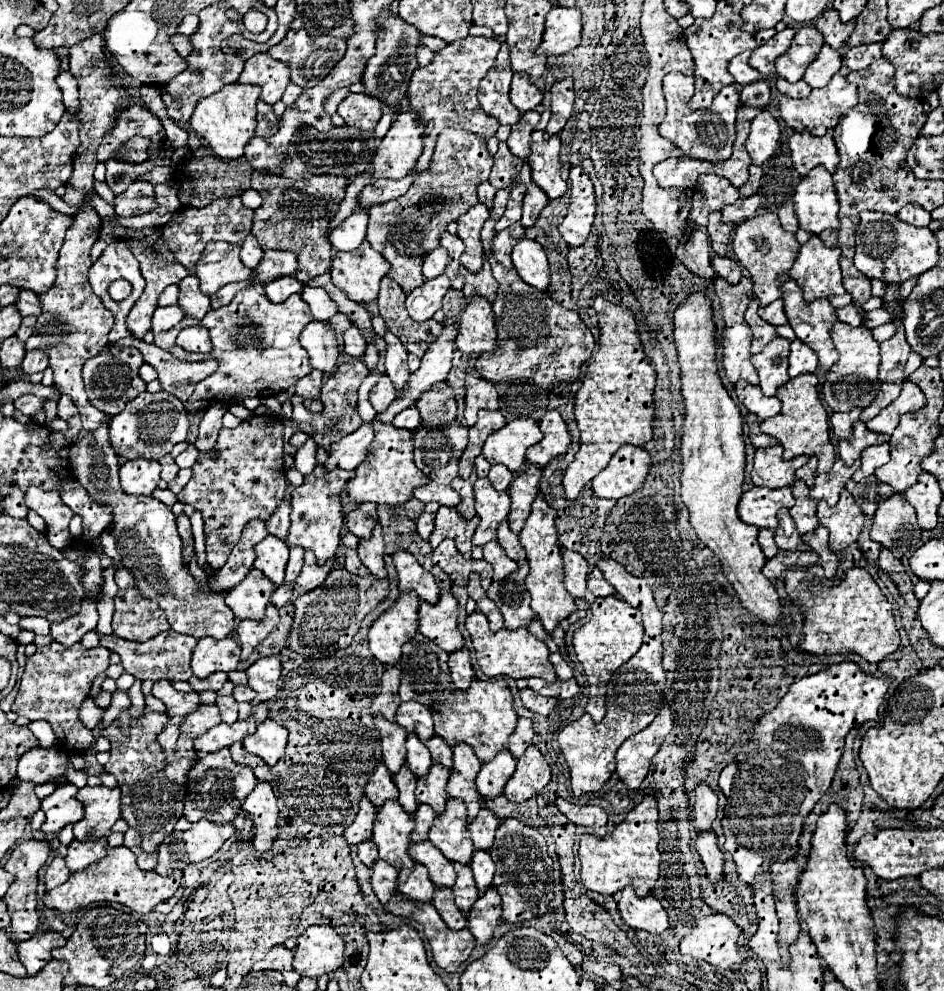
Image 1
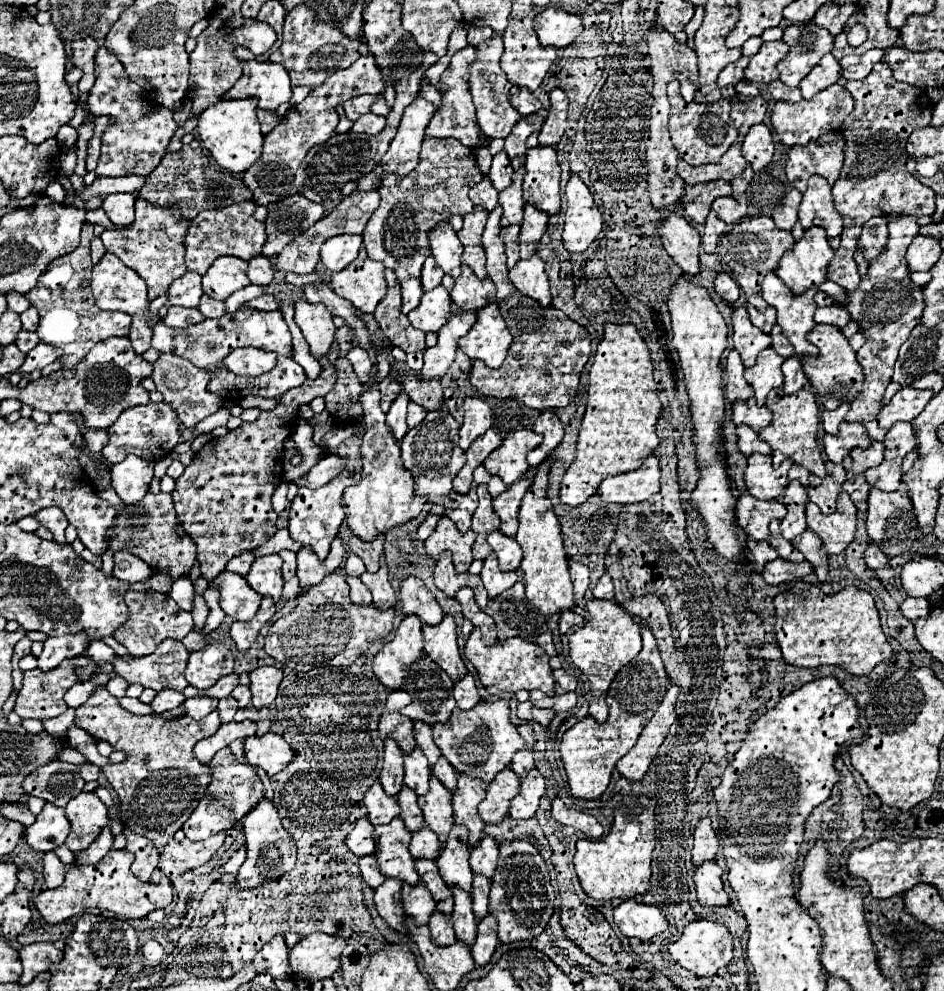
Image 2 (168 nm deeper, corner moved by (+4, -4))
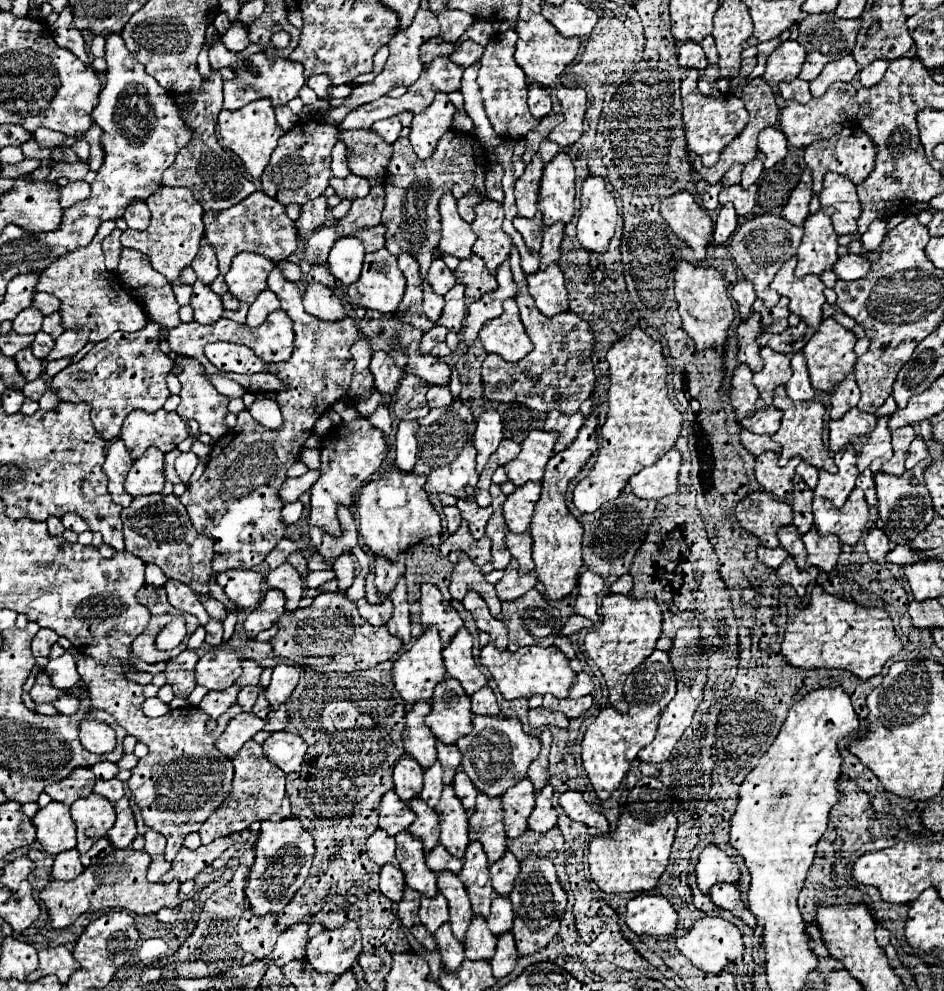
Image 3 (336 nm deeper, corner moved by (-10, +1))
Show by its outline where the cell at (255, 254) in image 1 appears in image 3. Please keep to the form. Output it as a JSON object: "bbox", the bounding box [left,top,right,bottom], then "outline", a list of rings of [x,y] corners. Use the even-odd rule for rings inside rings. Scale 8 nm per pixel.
{"bbox":[179,268,359,572],"outline":[[[279,268],[269,274],[269,290],[277,294],[281,310],[285,310],[293,320],[295,348],[289,360],[283,364],[265,364],[249,348],[229,342],[207,344],[205,348],[205,356],[221,372],[271,372],[287,386],[287,390],[281,390],[275,398],[283,414],[283,424],[277,430],[269,430],[255,422],[249,412],[239,412],[237,426],[229,430],[231,434],[213,446],[211,458],[201,478],[189,484],[185,494],[179,498],[187,508],[187,514],[197,532],[205,534],[215,544],[215,572],[223,572],[227,568],[255,568],[279,544],[285,534],[285,524],[281,522],[283,504],[279,500],[279,486],[287,478],[285,472],[297,462],[303,442],[313,434],[317,418],[321,418],[331,408],[331,404],[347,394],[353,378],[355,362],[349,348],[359,338],[355,320],[343,316],[343,320],[325,322],[307,314],[303,310],[301,292],[293,282],[281,276]]]}

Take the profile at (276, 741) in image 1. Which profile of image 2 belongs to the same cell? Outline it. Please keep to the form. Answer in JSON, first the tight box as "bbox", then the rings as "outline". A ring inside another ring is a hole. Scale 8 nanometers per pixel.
{"bbox":[243,731,293,775],"outline":[[[271,731],[261,737],[257,737],[257,735],[247,737],[243,741],[243,749],[245,749],[247,761],[251,765],[263,767],[267,771],[267,775],[279,773],[293,759],[293,751],[285,743],[285,739]]]}

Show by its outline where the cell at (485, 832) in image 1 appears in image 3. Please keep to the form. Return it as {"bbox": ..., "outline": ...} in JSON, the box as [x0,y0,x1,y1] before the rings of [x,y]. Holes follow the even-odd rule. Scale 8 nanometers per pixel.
{"bbox":[489,852,519,896],"outline":[[[505,852],[505,856],[501,860],[491,864],[489,872],[491,872],[495,894],[509,896],[511,888],[515,886],[515,878],[519,874],[519,860],[515,856],[511,856],[511,852]]]}

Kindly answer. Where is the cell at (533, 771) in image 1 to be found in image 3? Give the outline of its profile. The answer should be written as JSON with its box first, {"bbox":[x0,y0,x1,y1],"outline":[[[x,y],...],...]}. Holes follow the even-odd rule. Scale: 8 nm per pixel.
{"bbox":[529,786,557,832],"outline":[[[545,786],[541,792],[537,792],[535,810],[529,816],[529,828],[535,832],[549,832],[557,824],[557,810],[551,804],[553,786]]]}

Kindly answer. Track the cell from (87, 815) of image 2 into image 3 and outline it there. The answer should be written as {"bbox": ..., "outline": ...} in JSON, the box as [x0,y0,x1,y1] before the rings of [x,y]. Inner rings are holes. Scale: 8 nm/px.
{"bbox":[71,794,115,854],"outline":[[[91,794],[73,802],[71,816],[77,824],[77,850],[81,854],[85,854],[99,838],[103,838],[115,822],[113,804],[99,794]]]}

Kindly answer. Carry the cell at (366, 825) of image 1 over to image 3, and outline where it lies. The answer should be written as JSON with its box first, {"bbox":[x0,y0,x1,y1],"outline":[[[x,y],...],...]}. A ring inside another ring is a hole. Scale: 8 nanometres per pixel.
{"bbox":[367,828,397,866],"outline":[[[381,828],[367,840],[367,854],[379,866],[383,866],[383,864],[397,864],[395,848],[397,848],[395,838],[391,838]]]}

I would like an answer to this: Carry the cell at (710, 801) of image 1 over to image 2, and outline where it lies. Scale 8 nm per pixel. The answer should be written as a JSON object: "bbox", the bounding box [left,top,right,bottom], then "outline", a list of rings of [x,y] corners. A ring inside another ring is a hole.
{"bbox":[693,815,719,865],"outline":[[[709,815],[701,817],[697,827],[695,827],[695,845],[693,845],[693,863],[699,865],[701,861],[707,861],[707,859],[715,859],[717,855],[717,849],[719,849],[719,843],[717,843],[717,835],[711,827],[711,819]]]}

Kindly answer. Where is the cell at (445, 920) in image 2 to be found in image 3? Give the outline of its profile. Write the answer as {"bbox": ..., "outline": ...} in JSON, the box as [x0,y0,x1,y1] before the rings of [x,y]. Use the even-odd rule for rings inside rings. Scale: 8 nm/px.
{"bbox":[435,924,465,972],"outline":[[[443,924],[435,932],[435,942],[437,942],[437,950],[441,952],[443,968],[447,972],[455,972],[461,966],[465,954],[463,954],[463,944],[459,940],[455,940],[449,924]]]}

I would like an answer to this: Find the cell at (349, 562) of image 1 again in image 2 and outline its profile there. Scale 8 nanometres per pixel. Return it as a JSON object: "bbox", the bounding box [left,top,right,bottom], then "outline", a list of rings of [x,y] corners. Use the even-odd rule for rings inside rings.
{"bbox":[345,575,371,605],"outline":[[[345,575],[349,587],[351,587],[351,601],[357,605],[369,605],[371,603],[371,593],[369,589],[365,589],[365,583],[359,581],[359,577],[353,575]]]}

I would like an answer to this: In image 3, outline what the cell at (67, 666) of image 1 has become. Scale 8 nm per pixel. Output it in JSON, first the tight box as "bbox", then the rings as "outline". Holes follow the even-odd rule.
{"bbox":[31,672,65,704],"outline":[[[41,672],[37,678],[35,678],[35,684],[33,684],[33,688],[31,688],[31,698],[33,698],[33,702],[37,702],[37,704],[51,704],[55,698],[59,698],[61,694],[65,694],[63,690],[57,690],[57,688],[53,688],[51,686],[51,680],[47,678],[47,674],[45,672]]]}

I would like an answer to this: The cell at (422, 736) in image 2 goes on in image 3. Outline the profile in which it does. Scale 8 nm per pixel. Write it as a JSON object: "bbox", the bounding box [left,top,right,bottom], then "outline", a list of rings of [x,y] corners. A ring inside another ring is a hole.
{"bbox":[437,742,461,784],"outline":[[[437,742],[437,754],[439,754],[439,762],[445,770],[443,774],[443,782],[445,784],[453,784],[453,776],[461,764],[461,756],[459,756],[459,750],[457,746],[447,746],[443,742]]]}

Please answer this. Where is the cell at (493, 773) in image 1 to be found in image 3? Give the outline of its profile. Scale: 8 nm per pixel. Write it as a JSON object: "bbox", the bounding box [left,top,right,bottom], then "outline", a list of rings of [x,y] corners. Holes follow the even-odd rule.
{"bbox":[501,778,535,838],"outline":[[[529,778],[521,780],[519,784],[515,784],[513,788],[509,788],[503,796],[501,796],[501,804],[503,804],[503,824],[505,824],[505,832],[509,838],[519,838],[529,826],[527,826],[527,818],[533,812],[535,806],[535,790]]]}

